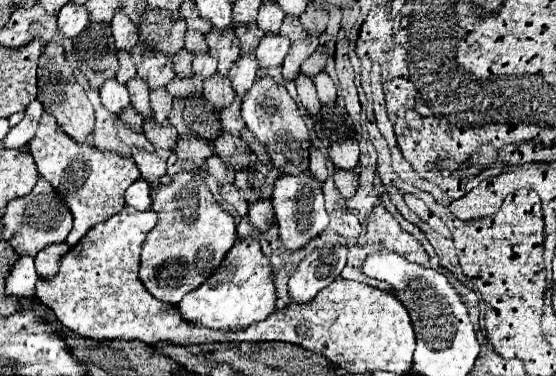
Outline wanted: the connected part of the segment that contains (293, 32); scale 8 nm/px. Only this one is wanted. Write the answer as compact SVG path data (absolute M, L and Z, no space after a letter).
M286 17L284 23L282 23L282 29L280 29L282 35L286 35L290 39L290 43L294 41L300 41L306 37L304 29L300 29L300 21L296 17Z

